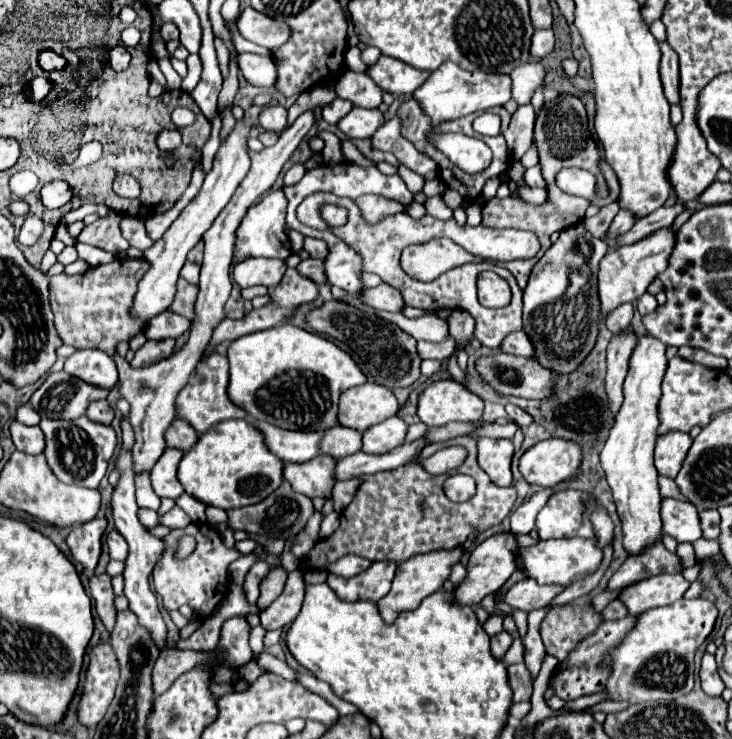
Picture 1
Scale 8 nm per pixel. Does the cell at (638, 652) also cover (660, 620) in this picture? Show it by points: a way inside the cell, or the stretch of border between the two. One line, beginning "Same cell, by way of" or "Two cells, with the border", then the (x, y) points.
Same cell, by way of (660, 640)

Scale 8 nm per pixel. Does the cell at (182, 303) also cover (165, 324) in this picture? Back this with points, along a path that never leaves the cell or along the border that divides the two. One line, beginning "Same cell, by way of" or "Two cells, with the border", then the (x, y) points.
Two cells, with the border (167, 311), (172, 312), (173, 314), (184, 316), (186, 319), (192, 321)

